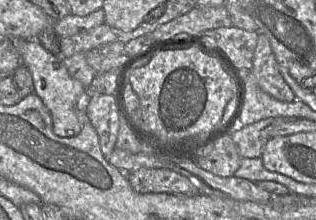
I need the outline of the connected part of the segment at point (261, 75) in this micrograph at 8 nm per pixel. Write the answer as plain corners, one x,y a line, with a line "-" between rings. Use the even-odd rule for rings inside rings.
261,33
253,54
252,74
260,88
277,100
292,102
296,96
279,71
268,37

